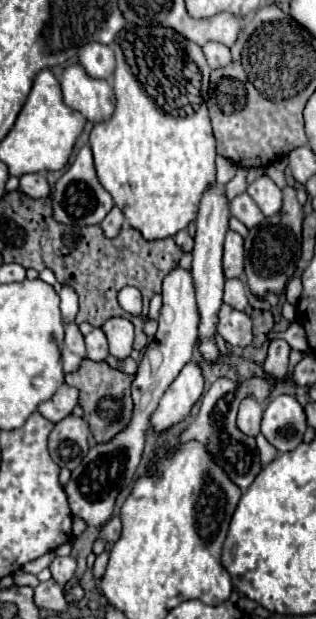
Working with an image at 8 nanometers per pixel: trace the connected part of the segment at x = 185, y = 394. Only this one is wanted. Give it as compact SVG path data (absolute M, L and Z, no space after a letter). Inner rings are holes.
M187 362L179 376L173 380L165 396L161 398L153 418L151 426L157 432L163 432L165 428L171 428L179 424L191 410L191 406L201 398L203 394L203 372L197 362Z

